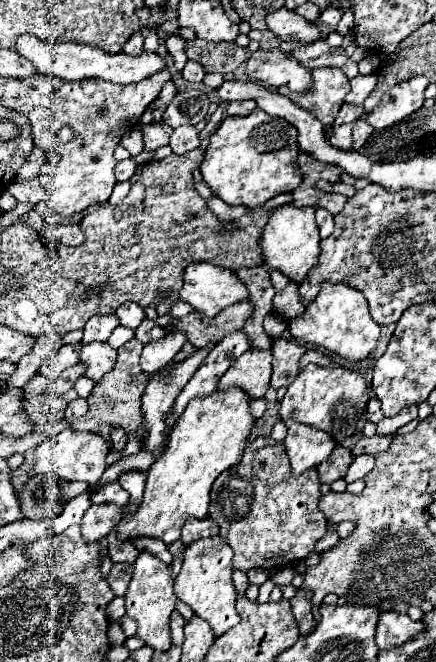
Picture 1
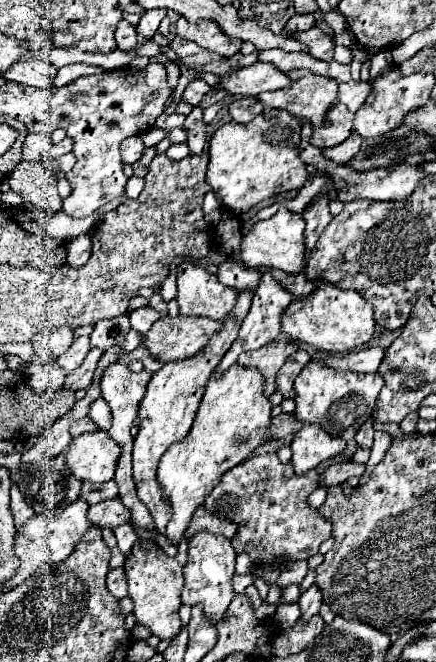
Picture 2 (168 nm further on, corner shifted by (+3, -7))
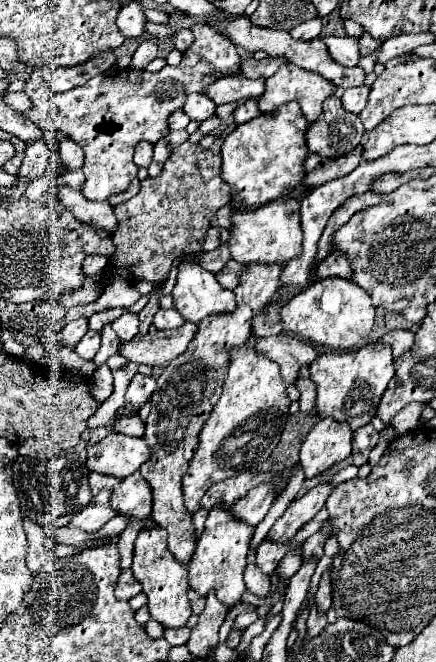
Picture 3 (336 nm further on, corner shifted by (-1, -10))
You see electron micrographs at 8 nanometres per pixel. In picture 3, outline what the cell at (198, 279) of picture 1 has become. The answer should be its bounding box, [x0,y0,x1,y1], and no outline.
[171,262,235,322]

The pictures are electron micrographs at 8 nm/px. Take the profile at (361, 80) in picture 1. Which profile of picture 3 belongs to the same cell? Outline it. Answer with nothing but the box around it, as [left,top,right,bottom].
[341,86,371,114]

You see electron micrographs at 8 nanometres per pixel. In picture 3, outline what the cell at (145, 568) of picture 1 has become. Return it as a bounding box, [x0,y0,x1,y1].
[133,528,191,630]

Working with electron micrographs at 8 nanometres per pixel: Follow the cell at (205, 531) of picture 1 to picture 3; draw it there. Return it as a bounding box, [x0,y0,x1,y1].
[229,484,275,526]

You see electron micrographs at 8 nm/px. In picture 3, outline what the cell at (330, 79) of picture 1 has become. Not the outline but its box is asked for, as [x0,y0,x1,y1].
[257,62,337,124]

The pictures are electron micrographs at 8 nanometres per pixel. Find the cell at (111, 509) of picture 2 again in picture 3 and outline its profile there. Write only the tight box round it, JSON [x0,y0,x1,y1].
[109,472,151,520]

